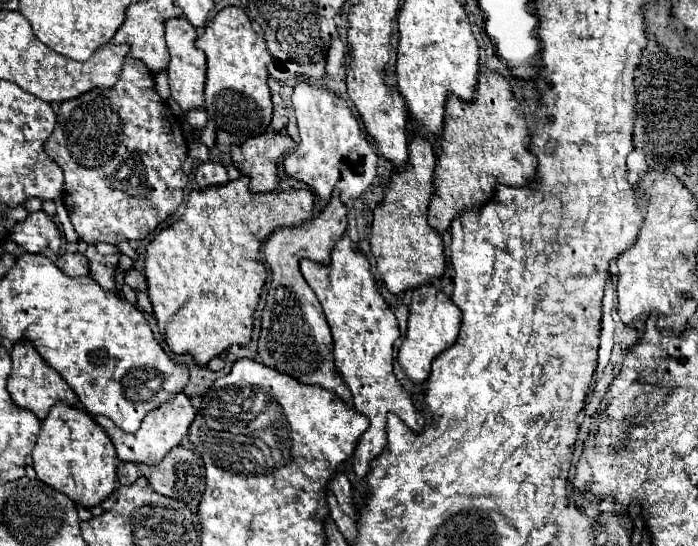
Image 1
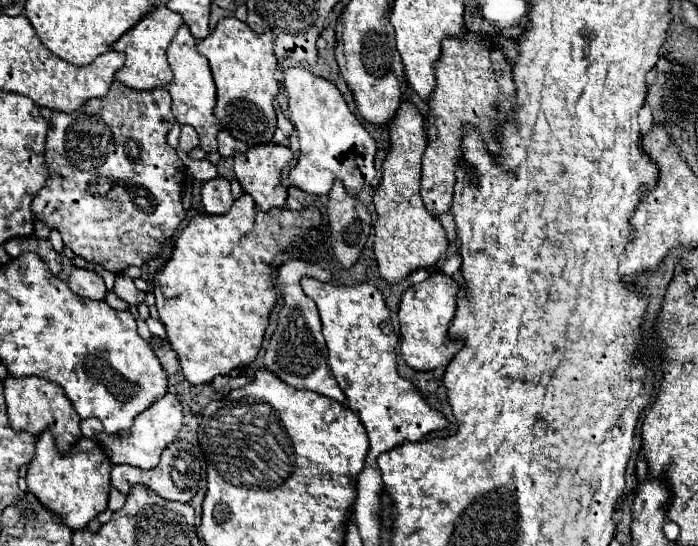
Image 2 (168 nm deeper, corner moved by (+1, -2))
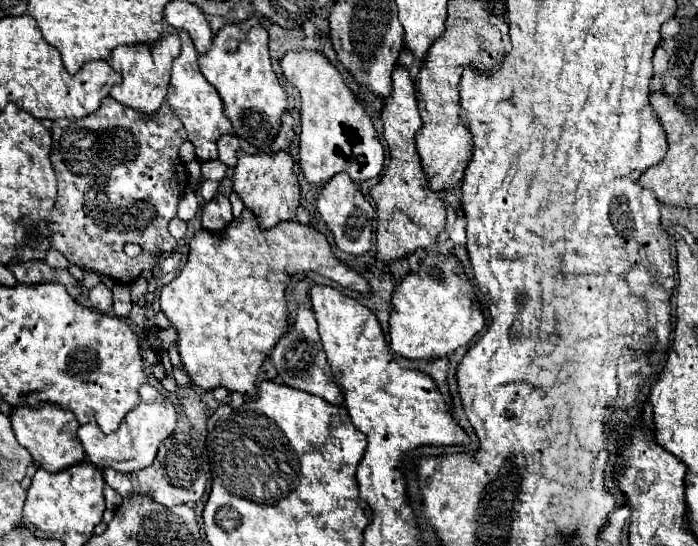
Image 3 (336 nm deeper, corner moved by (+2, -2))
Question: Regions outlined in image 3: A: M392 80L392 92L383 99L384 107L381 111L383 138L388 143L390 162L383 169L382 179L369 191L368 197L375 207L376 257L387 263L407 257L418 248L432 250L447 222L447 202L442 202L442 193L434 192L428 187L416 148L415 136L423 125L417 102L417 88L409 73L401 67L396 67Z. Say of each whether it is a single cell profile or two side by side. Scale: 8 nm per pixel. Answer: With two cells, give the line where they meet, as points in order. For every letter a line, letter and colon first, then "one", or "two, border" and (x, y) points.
A: one

